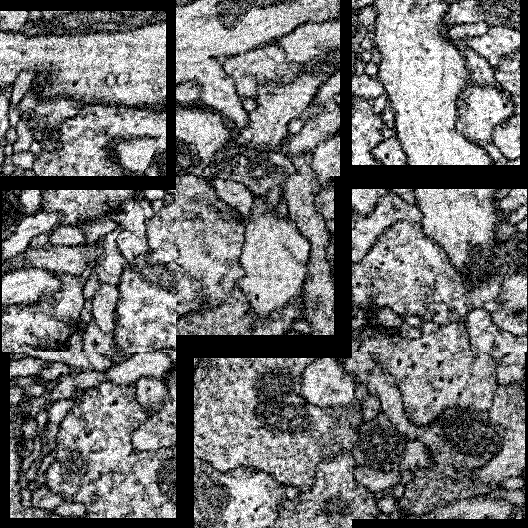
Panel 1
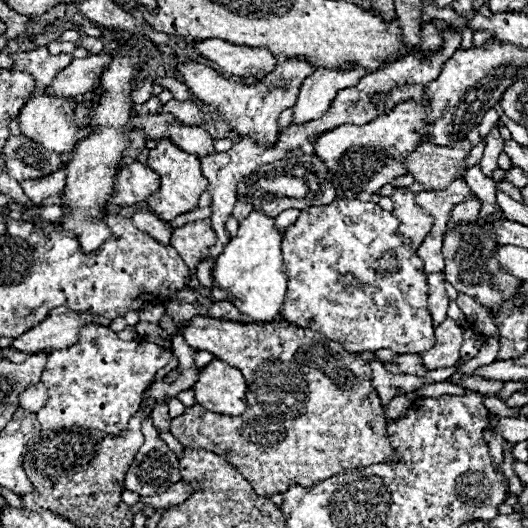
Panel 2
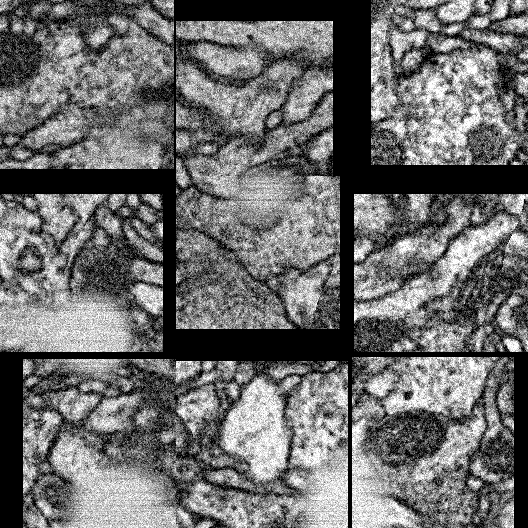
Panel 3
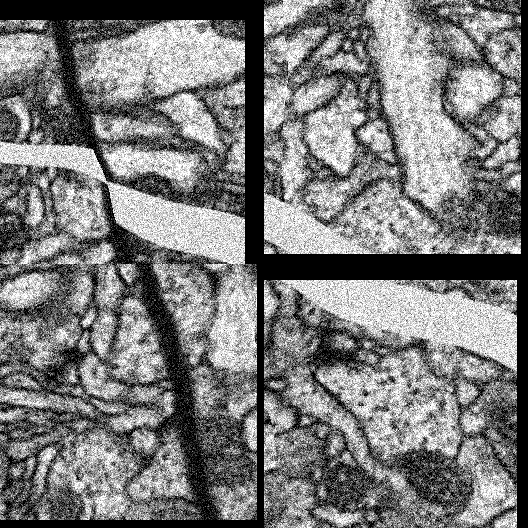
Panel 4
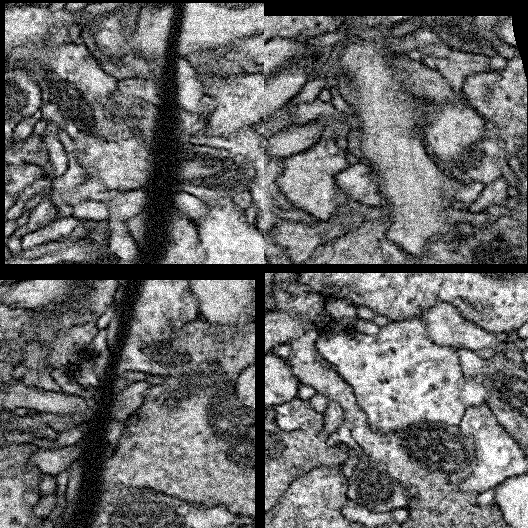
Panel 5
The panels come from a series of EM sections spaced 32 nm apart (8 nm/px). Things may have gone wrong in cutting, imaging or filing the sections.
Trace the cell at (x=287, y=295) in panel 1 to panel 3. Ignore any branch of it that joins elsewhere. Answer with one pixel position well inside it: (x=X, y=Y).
(x=254, y=429)

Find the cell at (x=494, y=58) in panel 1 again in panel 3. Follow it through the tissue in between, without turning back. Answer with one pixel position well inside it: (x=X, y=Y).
(x=72, y=404)

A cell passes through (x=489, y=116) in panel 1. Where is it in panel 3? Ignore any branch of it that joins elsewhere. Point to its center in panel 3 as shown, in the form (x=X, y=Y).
(x=88, y=460)

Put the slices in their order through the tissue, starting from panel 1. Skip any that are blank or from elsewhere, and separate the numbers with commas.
1, 4, 5, 2, 3

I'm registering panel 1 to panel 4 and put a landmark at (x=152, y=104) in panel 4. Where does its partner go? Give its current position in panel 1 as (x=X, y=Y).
(x=161, y=103)

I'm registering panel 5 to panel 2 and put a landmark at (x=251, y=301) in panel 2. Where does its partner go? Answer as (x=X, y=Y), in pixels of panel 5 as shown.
(x=226, y=301)

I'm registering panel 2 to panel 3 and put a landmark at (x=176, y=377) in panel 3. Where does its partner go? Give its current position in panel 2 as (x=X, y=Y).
(x=174, y=211)

